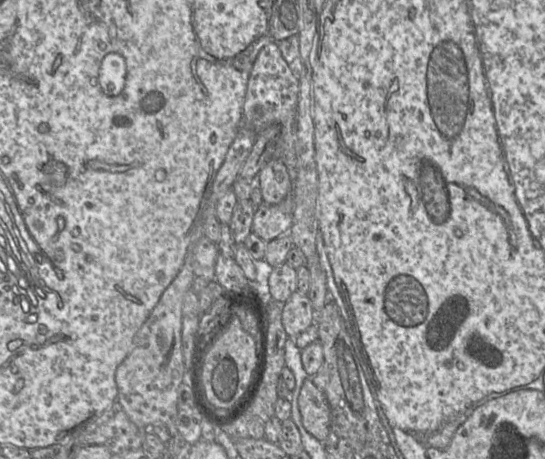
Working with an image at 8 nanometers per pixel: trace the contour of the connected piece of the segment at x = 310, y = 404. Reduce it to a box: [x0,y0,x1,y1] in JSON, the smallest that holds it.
[298,378,331,442]

